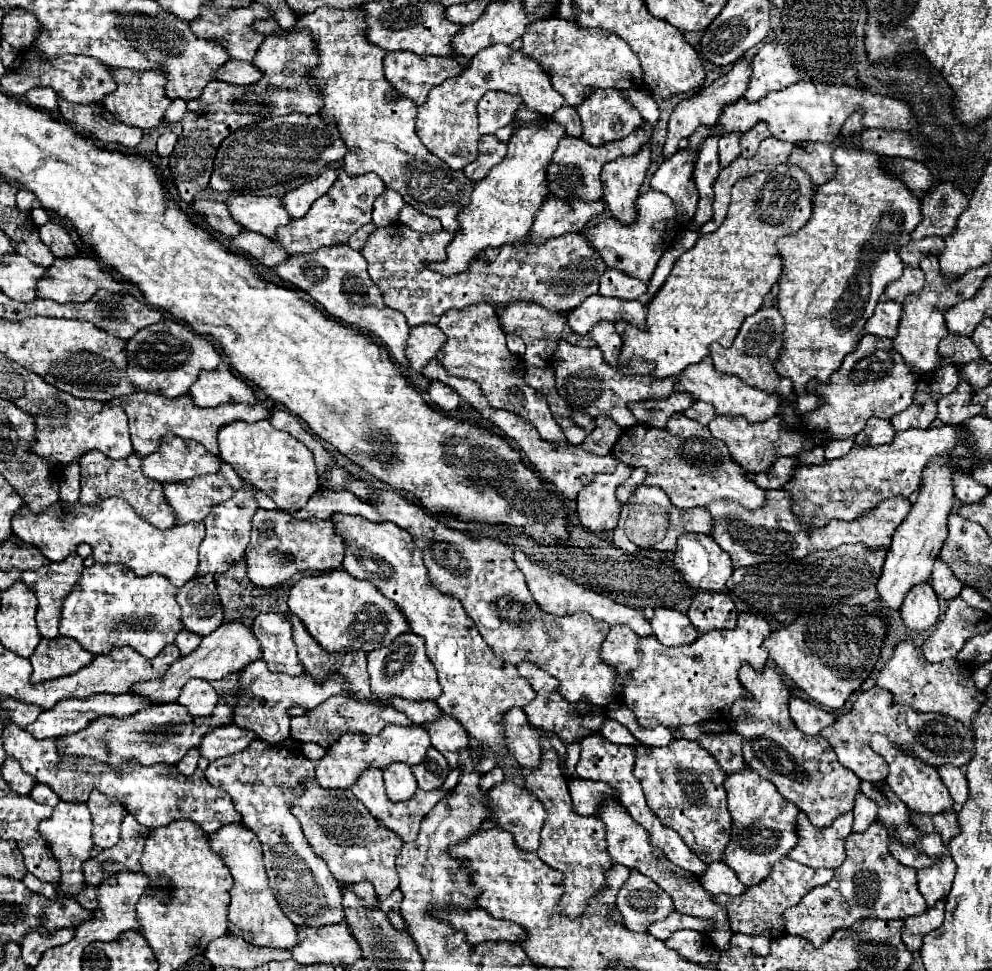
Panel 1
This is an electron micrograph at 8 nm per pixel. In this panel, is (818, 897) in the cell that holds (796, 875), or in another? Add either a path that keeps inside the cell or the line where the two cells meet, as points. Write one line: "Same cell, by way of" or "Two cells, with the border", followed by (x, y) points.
Two cells, with the border (786, 933), (783, 918), (785, 910), (796, 906), (813, 888), (827, 884), (833, 878), (834, 869)

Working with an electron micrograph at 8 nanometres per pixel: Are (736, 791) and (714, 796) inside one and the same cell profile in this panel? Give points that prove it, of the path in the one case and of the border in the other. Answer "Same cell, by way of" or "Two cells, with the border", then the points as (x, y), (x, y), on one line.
Two cells, with the border (721, 861), (727, 849), (727, 844), (731, 839), (732, 830), (732, 820), (728, 811), (728, 800), (724, 787), (725, 778), (728, 775)

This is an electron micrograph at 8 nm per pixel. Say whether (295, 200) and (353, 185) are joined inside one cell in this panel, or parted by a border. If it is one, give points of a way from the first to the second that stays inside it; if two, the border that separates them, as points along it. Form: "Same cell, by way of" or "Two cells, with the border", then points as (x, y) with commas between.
Two cells, with the border (292, 219), (304, 218), (309, 213), (311, 206), (317, 201), (317, 198), (324, 196), (325, 192), (333, 187), (333, 184), (337, 181), (336, 170)

